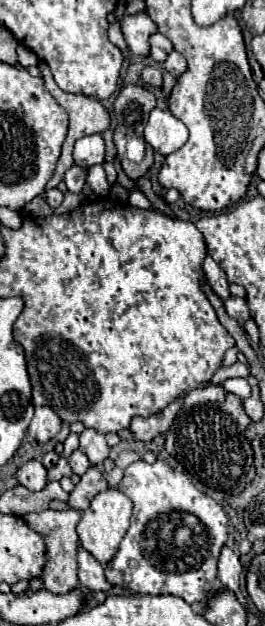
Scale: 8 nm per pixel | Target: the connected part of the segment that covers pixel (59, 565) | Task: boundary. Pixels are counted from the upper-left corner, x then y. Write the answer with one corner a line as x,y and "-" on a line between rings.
68,509
68,511
40,511
40,513
28,513
24,515
26,523
42,533
46,537
46,547
48,547
48,561
44,567
44,589
54,593
54,595
64,595
72,589
78,587
78,563
76,563
76,545
78,545
78,535
76,535
76,525
80,521
80,513
76,509

